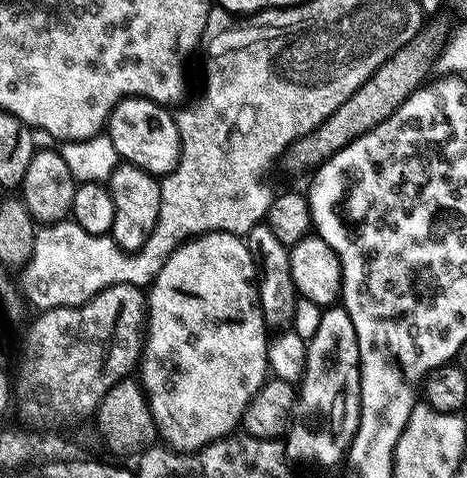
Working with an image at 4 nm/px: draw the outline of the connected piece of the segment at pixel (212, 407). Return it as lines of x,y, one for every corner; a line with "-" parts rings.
206,231
175,248
147,291
147,322
139,354
139,382
158,436
178,453
198,451
238,430
247,405
269,371
267,328
257,296
259,267
244,238

